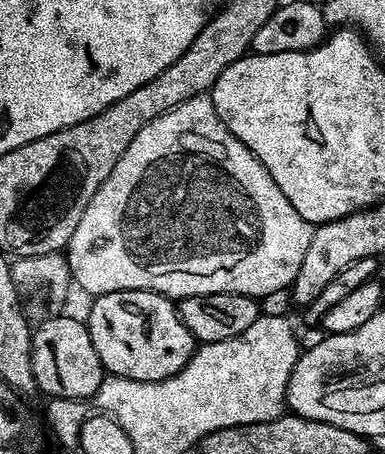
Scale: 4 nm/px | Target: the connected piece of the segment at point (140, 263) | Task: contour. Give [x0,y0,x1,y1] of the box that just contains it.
[66,106,314,298]

